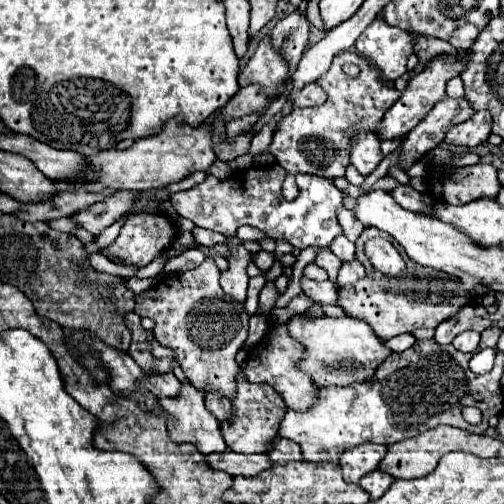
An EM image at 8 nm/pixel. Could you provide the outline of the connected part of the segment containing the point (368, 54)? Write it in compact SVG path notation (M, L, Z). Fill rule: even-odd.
M374 19L354 47L382 71L384 79L394 81L406 73L406 61L414 53L412 45L412 35L408 31Z

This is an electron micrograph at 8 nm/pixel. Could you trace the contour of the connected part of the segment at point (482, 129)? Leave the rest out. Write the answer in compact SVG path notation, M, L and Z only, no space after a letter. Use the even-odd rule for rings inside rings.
M486 111L472 115L468 121L454 125L446 133L444 141L450 145L458 145L458 147L476 147L476 145L484 143L490 135L490 125L492 125L490 117L492 115Z

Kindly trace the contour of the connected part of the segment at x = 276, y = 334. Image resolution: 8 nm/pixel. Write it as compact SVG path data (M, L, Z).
M272 325L266 331L266 335L262 337L262 341L256 345L256 349L250 351L244 373L246 373L248 381L262 381L262 383L268 383L270 387L274 387L280 393L280 397L284 399L288 409L306 411L316 401L318 387L312 385L312 381L306 373L296 369L296 365L302 361L302 357L304 357L304 349L302 349L302 345L298 345L298 341L292 341L292 337L286 331L286 325Z

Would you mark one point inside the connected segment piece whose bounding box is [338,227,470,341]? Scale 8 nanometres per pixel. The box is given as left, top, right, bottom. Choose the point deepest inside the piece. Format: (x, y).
(390, 305)

